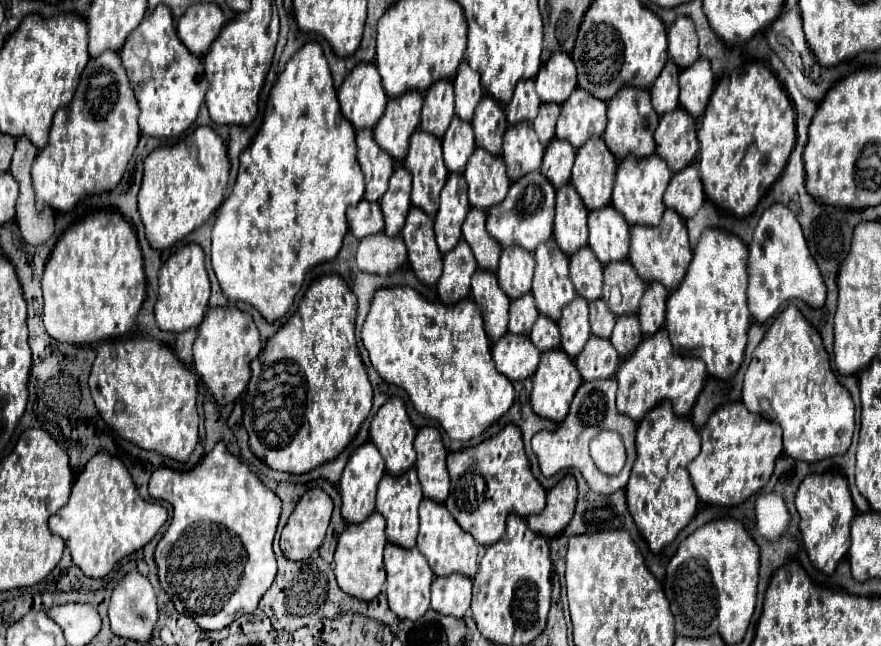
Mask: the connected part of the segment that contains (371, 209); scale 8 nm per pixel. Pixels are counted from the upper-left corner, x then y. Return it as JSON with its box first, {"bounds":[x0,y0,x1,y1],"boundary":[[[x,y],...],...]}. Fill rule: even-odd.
{"bounds":[347,199,383,239],"boundary":[[[363,199],[359,205],[351,205],[347,209],[347,217],[349,217],[351,233],[357,239],[383,231],[383,213],[379,203],[369,203]]]}

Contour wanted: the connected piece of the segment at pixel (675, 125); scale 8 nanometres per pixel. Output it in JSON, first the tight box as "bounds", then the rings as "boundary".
{"bounds":[655,107,699,173],"boundary":[[[681,107],[659,119],[655,139],[657,155],[665,159],[673,173],[691,165],[699,149],[695,119]]]}

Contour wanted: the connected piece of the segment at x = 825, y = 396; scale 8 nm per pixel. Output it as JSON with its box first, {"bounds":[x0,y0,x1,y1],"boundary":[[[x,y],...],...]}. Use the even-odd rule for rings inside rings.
{"bounds":[743,305,855,463],"boundary":[[[795,305],[785,307],[775,317],[763,341],[753,351],[753,359],[745,373],[743,403],[751,413],[759,413],[781,427],[783,453],[793,459],[815,463],[825,457],[843,455],[851,445],[853,431],[855,431],[855,405],[851,401],[849,391],[837,381],[835,373],[831,371],[829,355],[823,347],[819,333],[805,321],[805,317],[799,313]]]}

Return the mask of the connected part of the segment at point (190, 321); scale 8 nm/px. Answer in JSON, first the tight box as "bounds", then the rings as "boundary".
{"bounds":[155,243,211,333],"boundary":[[[197,243],[185,245],[181,251],[171,255],[159,271],[159,299],[155,305],[155,319],[159,329],[181,333],[191,327],[199,327],[207,311],[209,293],[211,293],[211,285],[205,269],[203,249]]]}

